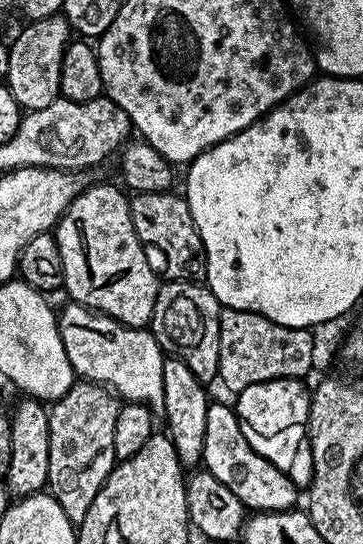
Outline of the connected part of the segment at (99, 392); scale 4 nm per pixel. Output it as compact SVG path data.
M85 380L75 381L72 388L68 388L66 395L58 402L53 403L49 407L50 411L50 447L48 448L48 480L46 485L49 494L58 501L60 508L64 508L64 516L68 516L68 520L72 523L79 523L84 520L84 516L88 516L88 508L92 508L92 500L96 500L96 492L100 492L100 488L108 480L111 470L116 465L114 456L114 441L112 435L116 432L116 416L118 415L119 399L107 387L99 386L97 382L88 382Z

